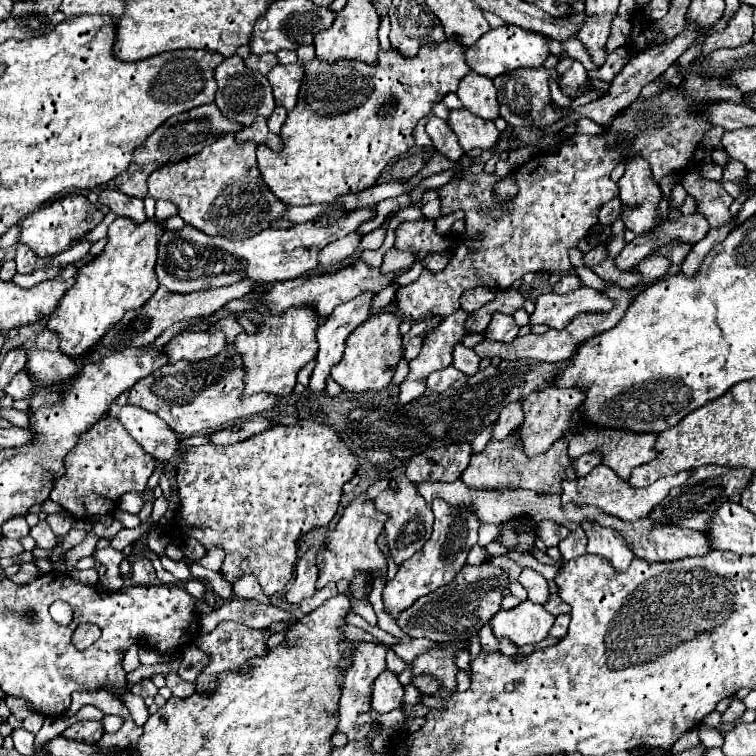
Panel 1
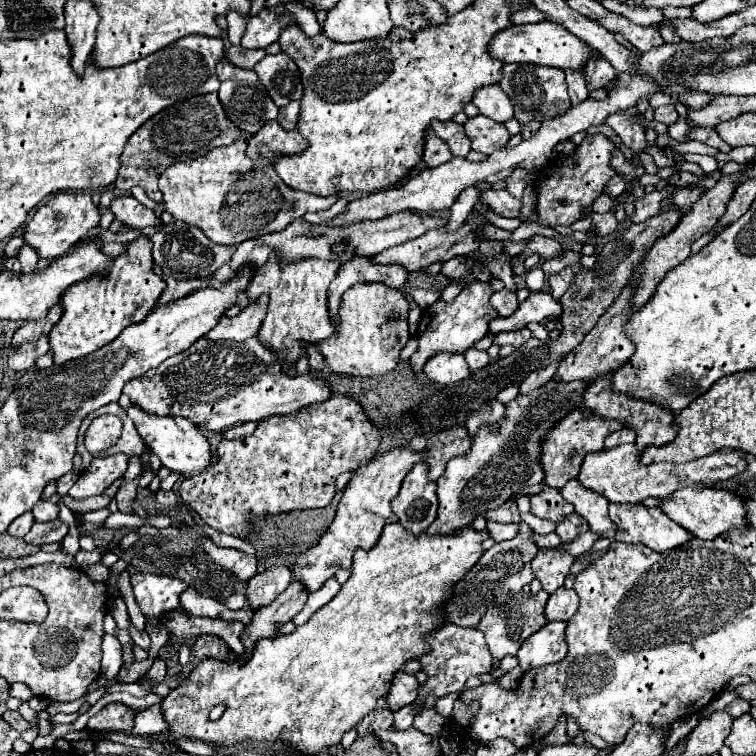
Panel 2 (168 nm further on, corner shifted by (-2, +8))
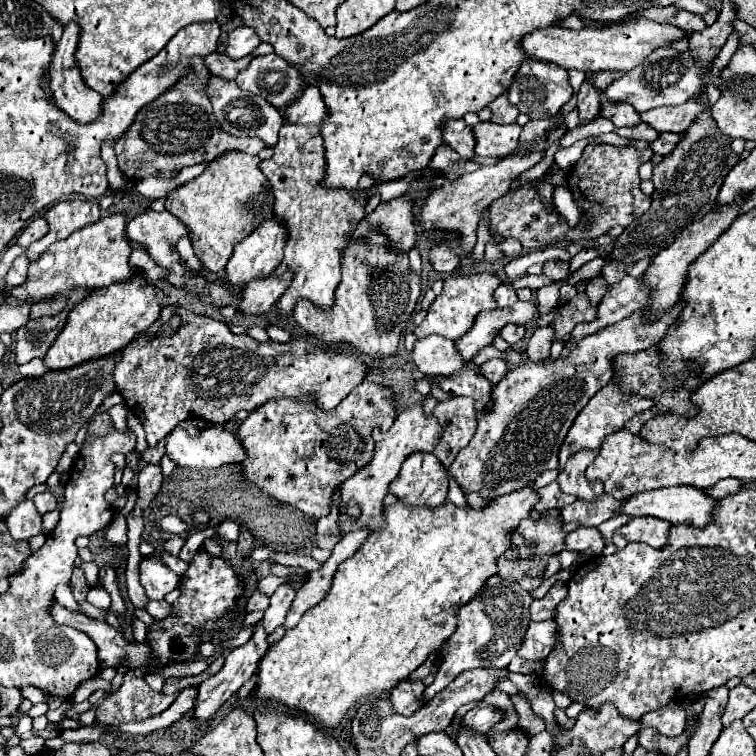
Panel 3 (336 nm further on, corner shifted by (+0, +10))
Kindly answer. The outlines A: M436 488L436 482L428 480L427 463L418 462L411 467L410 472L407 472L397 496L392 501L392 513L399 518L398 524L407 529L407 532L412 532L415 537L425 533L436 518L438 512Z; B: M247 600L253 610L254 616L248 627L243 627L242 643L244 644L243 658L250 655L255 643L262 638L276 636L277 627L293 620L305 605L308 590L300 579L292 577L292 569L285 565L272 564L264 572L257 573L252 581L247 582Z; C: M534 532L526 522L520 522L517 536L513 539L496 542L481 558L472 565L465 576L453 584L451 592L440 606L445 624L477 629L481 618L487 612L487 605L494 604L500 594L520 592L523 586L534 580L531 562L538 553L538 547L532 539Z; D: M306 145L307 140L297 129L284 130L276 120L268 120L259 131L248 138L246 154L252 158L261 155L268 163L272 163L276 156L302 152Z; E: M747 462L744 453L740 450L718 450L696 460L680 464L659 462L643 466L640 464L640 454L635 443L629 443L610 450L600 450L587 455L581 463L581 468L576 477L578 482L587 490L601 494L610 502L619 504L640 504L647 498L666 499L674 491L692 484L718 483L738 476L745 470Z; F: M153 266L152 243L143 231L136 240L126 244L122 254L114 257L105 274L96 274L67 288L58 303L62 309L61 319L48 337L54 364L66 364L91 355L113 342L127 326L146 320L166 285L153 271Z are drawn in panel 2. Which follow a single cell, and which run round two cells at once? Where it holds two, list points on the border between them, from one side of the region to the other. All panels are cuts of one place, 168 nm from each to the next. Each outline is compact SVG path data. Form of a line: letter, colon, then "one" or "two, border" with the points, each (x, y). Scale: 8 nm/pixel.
A: one
B: two, border (293, 578), (269, 603), (262, 604), (253, 612)
C: one
D: one
E: one
F: one

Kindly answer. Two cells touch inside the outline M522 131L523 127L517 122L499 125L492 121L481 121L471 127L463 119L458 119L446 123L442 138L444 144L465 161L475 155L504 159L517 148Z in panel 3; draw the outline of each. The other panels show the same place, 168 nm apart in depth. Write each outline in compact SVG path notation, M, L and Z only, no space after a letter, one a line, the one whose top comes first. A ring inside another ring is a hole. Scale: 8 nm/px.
M463 119L447 122L442 131L442 138L444 144L449 146L449 149L457 152L465 161L476 155L476 139L473 127L464 122Z
M481 121L473 127L476 139L475 154L479 157L504 157L517 148L523 127L514 124L499 125L492 121Z

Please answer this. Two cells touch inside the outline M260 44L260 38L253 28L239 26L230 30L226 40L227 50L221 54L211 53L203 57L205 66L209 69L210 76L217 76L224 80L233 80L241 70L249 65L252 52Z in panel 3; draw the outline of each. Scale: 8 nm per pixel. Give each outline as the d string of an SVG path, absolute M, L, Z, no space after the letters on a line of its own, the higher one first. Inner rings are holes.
M239 26L234 30L230 30L226 40L227 54L229 58L237 60L245 56L252 55L252 52L260 44L260 38L253 28L249 26Z
M219 52L211 53L203 57L205 66L209 69L210 76L217 76L224 80L233 80L241 70L251 62L253 55L233 60L227 54Z

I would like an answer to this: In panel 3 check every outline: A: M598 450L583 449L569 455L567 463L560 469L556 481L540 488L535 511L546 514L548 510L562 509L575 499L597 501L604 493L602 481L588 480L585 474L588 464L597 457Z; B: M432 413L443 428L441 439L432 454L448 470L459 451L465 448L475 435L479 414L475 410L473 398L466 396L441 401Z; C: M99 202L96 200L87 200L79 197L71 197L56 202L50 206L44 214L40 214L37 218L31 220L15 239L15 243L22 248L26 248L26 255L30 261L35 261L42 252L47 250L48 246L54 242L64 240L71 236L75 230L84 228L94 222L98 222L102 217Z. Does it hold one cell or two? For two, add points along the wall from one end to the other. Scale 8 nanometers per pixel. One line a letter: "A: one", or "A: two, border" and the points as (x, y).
A: two, border (556, 480), (559, 487), (565, 493), (572, 494), (576, 498)
B: one
C: two, border (43, 214), (43, 219), (48, 224), (48, 230), (27, 249)

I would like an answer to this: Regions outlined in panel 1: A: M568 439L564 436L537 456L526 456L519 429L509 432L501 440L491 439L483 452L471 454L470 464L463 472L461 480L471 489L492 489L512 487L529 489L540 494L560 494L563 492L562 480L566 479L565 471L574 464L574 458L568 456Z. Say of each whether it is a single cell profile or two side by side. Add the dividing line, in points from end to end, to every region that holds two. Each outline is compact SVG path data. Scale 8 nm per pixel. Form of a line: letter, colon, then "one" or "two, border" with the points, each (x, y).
A: one

